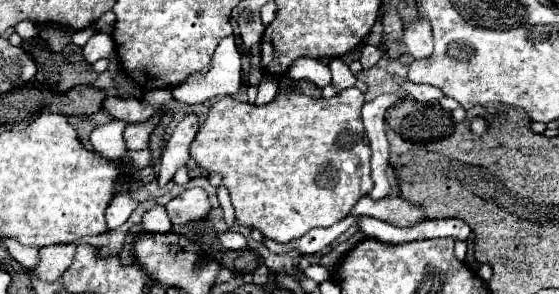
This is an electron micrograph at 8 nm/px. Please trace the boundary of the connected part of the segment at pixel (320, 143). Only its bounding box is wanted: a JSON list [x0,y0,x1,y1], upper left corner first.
[192,88,370,244]

